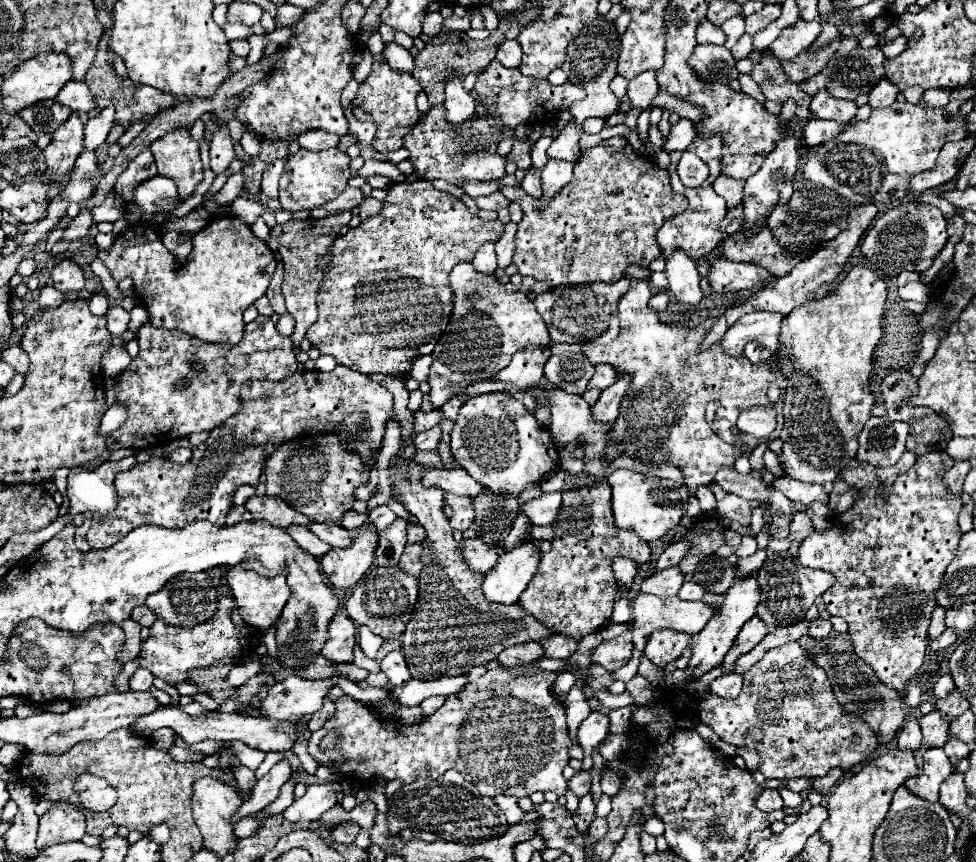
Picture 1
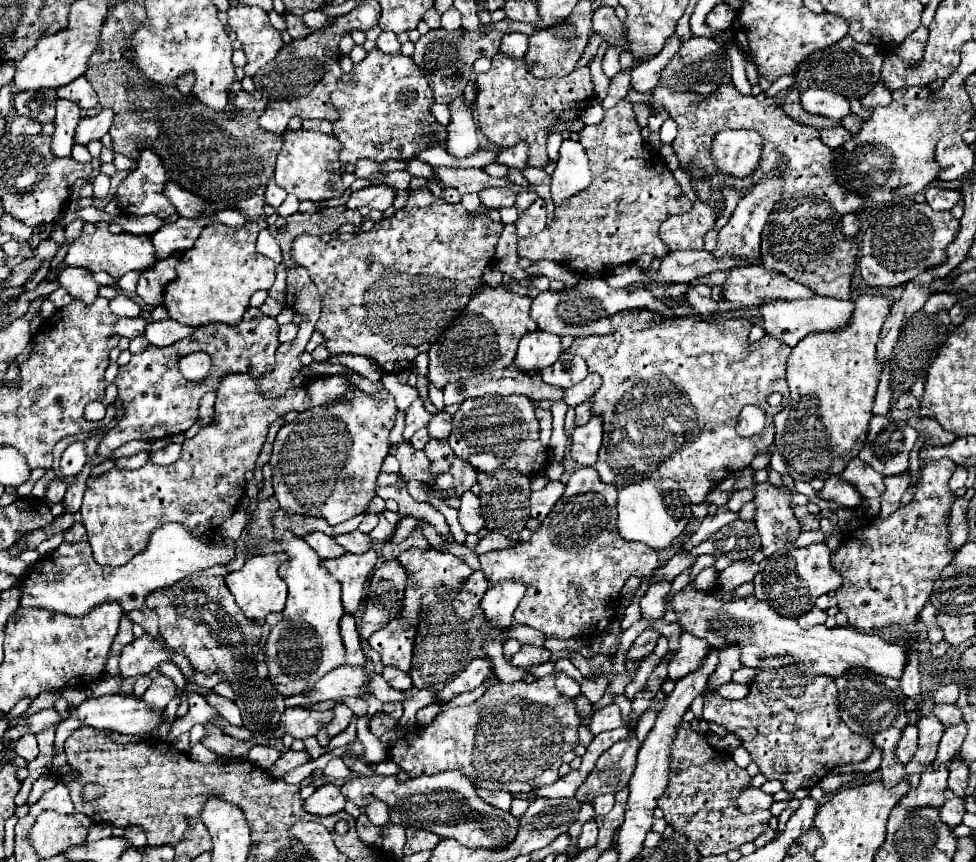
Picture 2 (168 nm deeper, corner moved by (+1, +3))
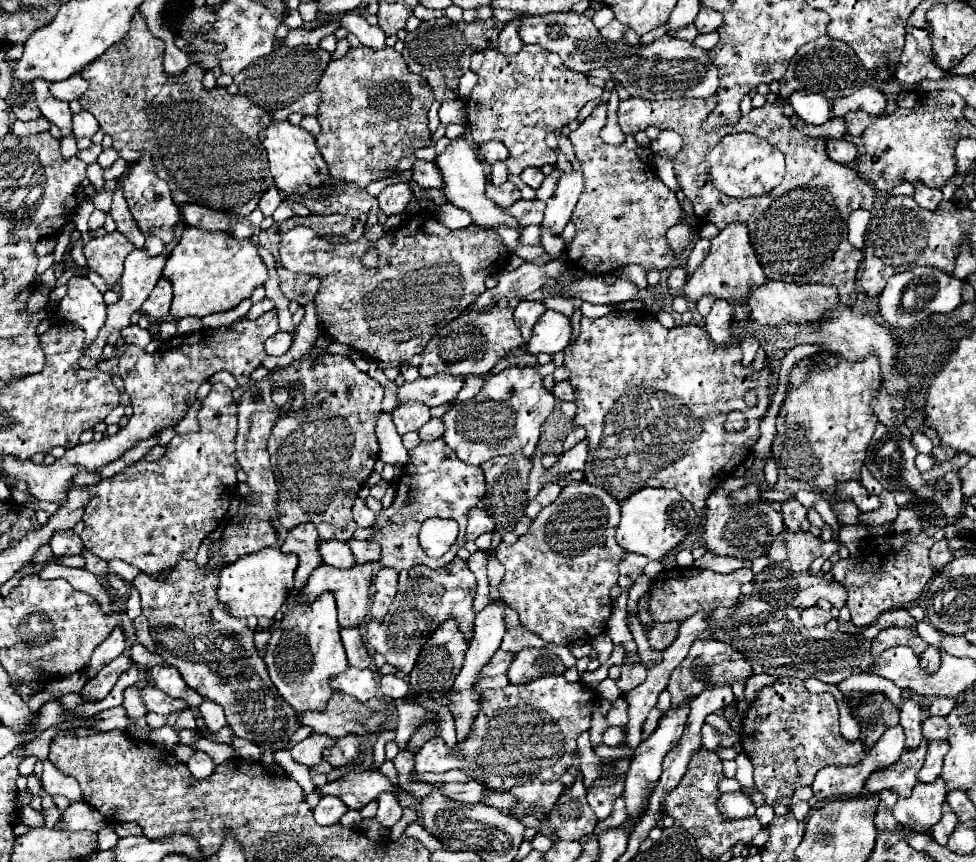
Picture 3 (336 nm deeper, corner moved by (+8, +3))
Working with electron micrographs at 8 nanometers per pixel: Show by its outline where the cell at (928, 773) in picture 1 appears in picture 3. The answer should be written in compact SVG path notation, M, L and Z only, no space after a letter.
M936 778L932 784L918 784L910 798L898 798L892 814L900 824L916 832L926 832L940 820L940 808L944 800L946 784L942 778Z

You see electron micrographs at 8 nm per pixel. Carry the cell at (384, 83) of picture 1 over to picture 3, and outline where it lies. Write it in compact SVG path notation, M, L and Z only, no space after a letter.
M350 48L346 56L330 60L318 82L318 90L322 98L316 118L322 130L316 136L316 144L334 178L366 188L370 182L382 180L382 172L396 166L404 156L430 146L432 134L428 130L428 108L434 102L434 94L424 78L408 70L406 60L394 48Z

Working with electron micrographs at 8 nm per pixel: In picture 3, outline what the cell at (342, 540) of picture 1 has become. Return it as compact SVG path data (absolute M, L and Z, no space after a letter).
M350 540L348 546L352 548L354 552L354 558L358 564L364 564L364 562L378 562L380 560L380 544L376 542L370 542L370 540Z

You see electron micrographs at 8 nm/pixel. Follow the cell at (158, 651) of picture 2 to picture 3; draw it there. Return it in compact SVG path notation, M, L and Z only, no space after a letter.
M120 656L116 660L112 660L108 666L104 666L104 670L100 670L92 680L88 680L88 684L80 690L80 696L84 702L98 702L104 700L110 690L114 688L114 684L118 682L120 674L126 672L132 666L132 660L128 656Z

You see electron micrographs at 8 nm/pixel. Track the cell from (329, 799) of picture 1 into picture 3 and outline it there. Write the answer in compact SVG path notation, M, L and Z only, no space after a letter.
M324 796L318 802L318 806L314 808L314 818L322 826L332 826L332 824L340 822L340 818L346 812L348 812L348 806L344 806L344 802L340 802L340 798L336 798L336 796Z

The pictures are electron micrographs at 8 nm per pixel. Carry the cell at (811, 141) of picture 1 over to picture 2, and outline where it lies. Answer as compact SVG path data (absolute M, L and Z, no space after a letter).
M843 124L823 128L823 130L819 130L819 134L821 134L821 140L823 140L831 150L839 148L845 140L849 140L849 138L851 138L851 132L849 132Z

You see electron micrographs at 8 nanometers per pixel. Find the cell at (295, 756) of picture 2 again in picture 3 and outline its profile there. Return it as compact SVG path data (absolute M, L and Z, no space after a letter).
M312 734L300 744L292 746L292 758L304 766L314 766L322 762L322 752L336 744L336 738L328 738L326 734Z

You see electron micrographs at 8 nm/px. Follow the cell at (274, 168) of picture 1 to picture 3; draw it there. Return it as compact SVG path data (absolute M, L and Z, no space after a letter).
M270 186L270 188L264 192L264 196L260 198L258 208L262 210L264 216L272 216L272 212L278 208L280 200L282 200L282 198L280 198L280 192L278 192L274 186Z

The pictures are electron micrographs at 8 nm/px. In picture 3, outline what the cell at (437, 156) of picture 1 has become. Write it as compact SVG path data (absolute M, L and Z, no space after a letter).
M496 162L496 164L492 164L490 182L496 184L496 186L500 186L506 178L508 178L508 168L506 168L506 164L504 164L504 162Z

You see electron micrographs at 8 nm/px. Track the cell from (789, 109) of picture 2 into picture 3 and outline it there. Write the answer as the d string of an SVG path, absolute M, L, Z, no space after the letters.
M834 118L834 120L828 120L828 122L826 122L826 124L822 124L822 126L812 126L812 124L798 122L798 130L800 130L804 136L844 138L844 134L846 134L846 122L844 122L844 118Z

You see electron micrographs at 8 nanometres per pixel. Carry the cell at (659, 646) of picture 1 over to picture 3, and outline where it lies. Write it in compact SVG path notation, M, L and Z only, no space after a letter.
M712 638L710 640L696 640L690 646L688 658L684 658L684 662L680 666L676 666L676 670L672 670L672 676L668 682L672 706L680 706L680 702L696 698L696 694L700 694L708 686L724 686L724 684L732 686L736 680L746 680L752 674L754 674L752 666L734 646L720 642L720 640L712 640Z

